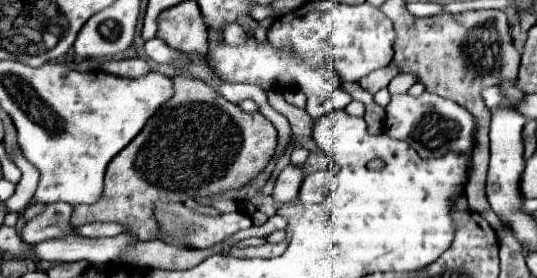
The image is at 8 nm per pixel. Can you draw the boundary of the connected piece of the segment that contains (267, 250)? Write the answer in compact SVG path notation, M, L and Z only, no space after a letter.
M276 243L276 245L260 245L260 247L246 247L246 249L232 249L228 251L228 255L234 257L262 257L262 259L270 259L270 257L278 257L286 251L286 243Z

